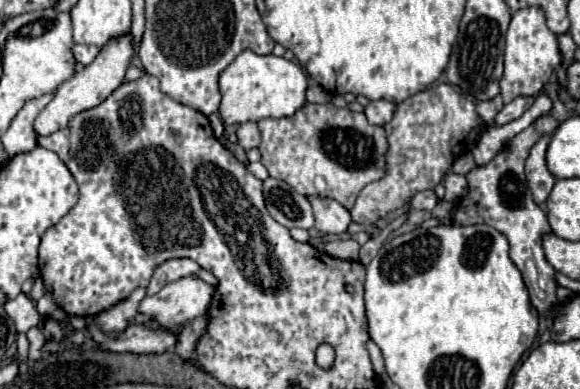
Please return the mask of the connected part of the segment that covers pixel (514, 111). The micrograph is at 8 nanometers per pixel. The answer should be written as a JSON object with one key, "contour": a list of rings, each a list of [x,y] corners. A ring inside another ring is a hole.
{"contour":[[[518,97],[518,99],[512,99],[510,103],[506,103],[502,107],[502,111],[498,111],[498,115],[494,117],[494,127],[496,125],[506,125],[514,119],[518,119],[526,109],[530,109],[530,105],[534,103],[534,97]]]}

